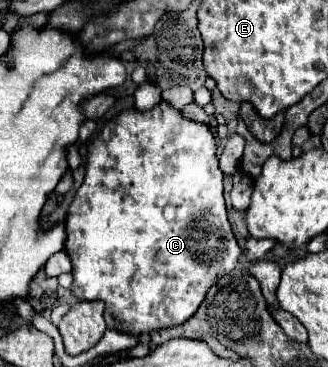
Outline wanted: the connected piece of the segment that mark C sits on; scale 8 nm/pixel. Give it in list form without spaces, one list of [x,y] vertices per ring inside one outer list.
[[[164,101],[158,103],[150,111],[128,109],[128,111],[120,113],[118,117],[114,117],[112,121],[108,121],[104,125],[102,133],[88,147],[86,177],[84,177],[84,183],[78,189],[74,201],[70,203],[70,209],[66,215],[66,243],[64,243],[64,247],[66,247],[66,253],[70,255],[72,267],[74,267],[72,269],[74,283],[72,283],[70,291],[78,299],[86,297],[86,299],[104,301],[106,303],[106,323],[108,323],[108,327],[112,327],[116,331],[142,335],[148,331],[174,327],[174,325],[188,321],[194,315],[194,311],[200,307],[204,295],[216,283],[216,279],[220,279],[222,275],[232,271],[238,265],[240,255],[242,255],[242,249],[238,247],[236,237],[234,237],[230,223],[228,223],[224,195],[222,195],[222,177],[224,175],[218,169],[218,157],[216,157],[216,137],[210,133],[210,127],[204,123],[194,123],[194,121],[184,119],[178,109],[170,107]]]

